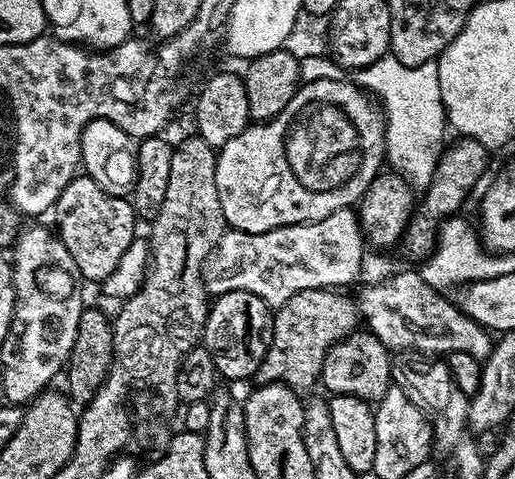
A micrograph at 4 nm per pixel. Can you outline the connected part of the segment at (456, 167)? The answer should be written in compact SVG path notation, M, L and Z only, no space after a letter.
M463 136L457 140L459 142L451 141L443 150L436 172L431 178L430 186L421 195L421 198L423 197L422 207L419 210L417 207L416 213L406 223L404 243L406 242L406 254L410 258L425 260L434 253L439 223L457 215L462 210L460 208L465 204L470 189L481 180L482 173L486 170L488 151L484 148L484 144Z

